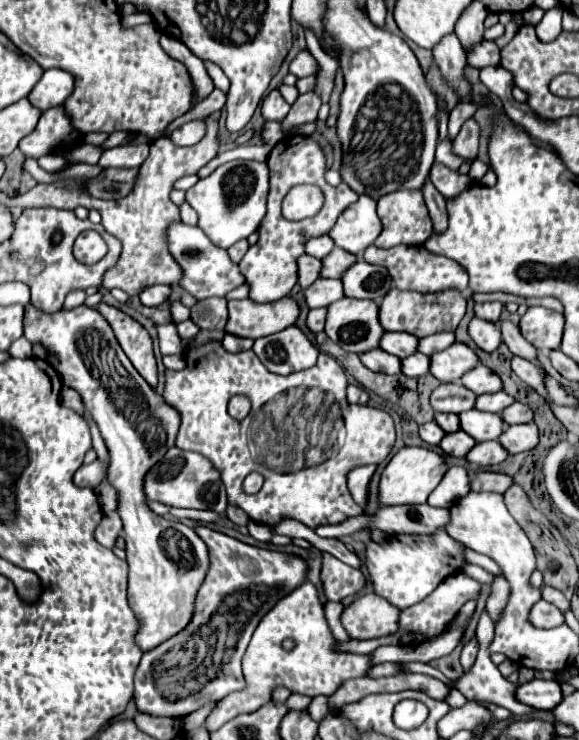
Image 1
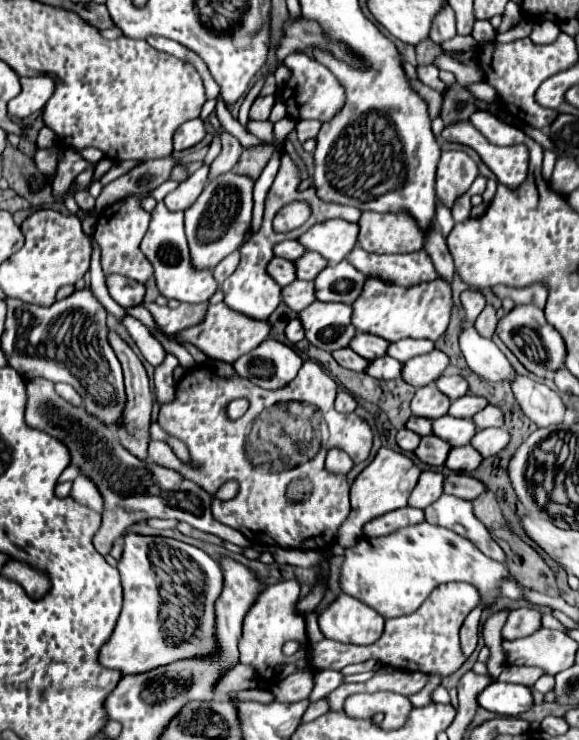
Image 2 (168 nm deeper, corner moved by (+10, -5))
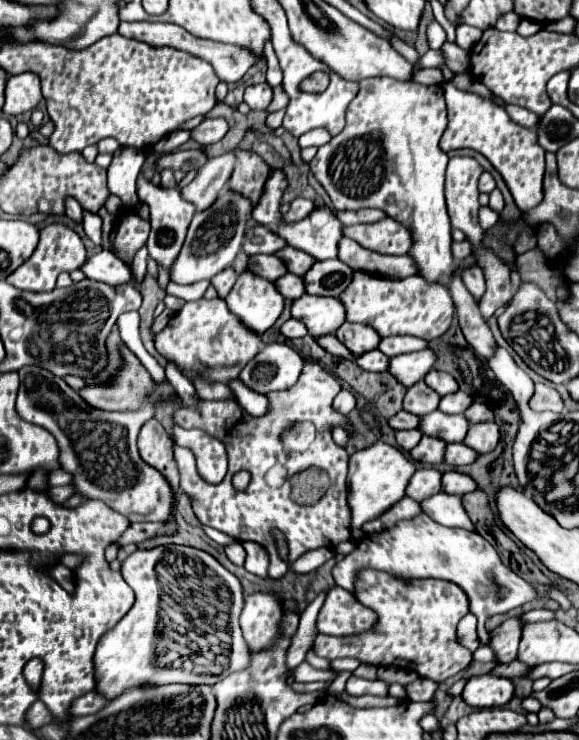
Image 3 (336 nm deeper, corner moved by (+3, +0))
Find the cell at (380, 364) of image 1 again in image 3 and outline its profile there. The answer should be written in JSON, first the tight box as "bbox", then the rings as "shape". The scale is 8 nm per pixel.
{"bbox":[317,336,355,360],"shape":[[[325,336],[325,338],[317,338],[317,344],[321,344],[329,354],[333,356],[341,356],[345,360],[355,360],[355,354],[351,350],[347,350],[335,336]]]}

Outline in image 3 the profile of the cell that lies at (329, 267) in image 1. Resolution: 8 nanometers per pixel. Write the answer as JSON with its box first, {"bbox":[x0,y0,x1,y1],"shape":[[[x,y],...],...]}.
{"bbox":[277,246,315,276],"shape":[[[285,246],[285,250],[279,250],[277,256],[285,262],[287,270],[297,276],[303,276],[315,262],[315,258],[311,258],[309,254],[303,254],[303,250],[297,250],[291,246]]]}

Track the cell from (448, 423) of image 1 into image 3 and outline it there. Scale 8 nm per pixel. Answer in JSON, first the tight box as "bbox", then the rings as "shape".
{"bbox":[389,410,421,430],"shape":[[[401,410],[397,416],[393,416],[391,420],[389,420],[389,424],[395,428],[395,430],[407,430],[407,428],[417,428],[419,426],[419,422],[421,422],[421,418],[419,416],[413,416],[413,414],[409,414],[409,412],[405,412],[405,410]]]}

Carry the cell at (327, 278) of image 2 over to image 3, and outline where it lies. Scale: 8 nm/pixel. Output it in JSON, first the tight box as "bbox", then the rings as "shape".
{"bbox":[303,260,353,296],"shape":[[[319,260],[311,266],[311,270],[303,276],[307,294],[317,296],[337,296],[341,294],[353,280],[353,268],[335,260]]]}

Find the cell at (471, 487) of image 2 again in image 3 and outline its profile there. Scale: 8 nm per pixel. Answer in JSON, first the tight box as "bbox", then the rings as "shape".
{"bbox":[443,470,477,496],"shape":[[[455,470],[443,474],[443,492],[465,496],[473,490],[477,490],[477,482],[471,476],[467,476],[463,472],[455,472]]]}

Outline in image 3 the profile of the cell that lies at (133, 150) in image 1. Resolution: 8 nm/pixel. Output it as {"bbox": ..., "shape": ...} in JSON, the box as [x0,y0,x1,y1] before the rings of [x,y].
{"bbox":[65,196,81,220],"shape":[[[67,196],[65,198],[65,214],[71,218],[71,220],[81,220],[81,206],[75,198]]]}

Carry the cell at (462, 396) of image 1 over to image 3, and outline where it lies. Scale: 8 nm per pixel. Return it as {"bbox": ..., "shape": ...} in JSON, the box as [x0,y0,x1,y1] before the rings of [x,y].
{"bbox":[403,380,441,416],"shape":[[[421,380],[407,390],[403,410],[411,412],[411,414],[417,414],[417,416],[425,416],[425,414],[437,410],[439,402],[441,402],[441,396]]]}

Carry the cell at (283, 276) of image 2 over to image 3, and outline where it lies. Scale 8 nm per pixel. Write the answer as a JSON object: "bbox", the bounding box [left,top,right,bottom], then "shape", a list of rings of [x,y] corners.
{"bbox":[247,254,287,282],"shape":[[[265,254],[249,256],[247,266],[249,266],[255,274],[259,274],[261,278],[267,278],[267,280],[271,280],[271,282],[287,274],[285,264],[283,264],[277,256],[265,256]]]}

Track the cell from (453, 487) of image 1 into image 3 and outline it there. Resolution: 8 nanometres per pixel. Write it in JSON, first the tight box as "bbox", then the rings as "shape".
{"bbox":[407,468,443,502],"shape":[[[419,468],[407,486],[407,496],[423,502],[429,496],[441,492],[441,476],[443,474],[437,468]]]}

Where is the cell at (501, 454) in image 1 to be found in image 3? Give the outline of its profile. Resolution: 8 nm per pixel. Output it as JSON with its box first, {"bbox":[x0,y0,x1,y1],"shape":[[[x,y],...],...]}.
{"bbox":[445,442,477,466],"shape":[[[459,442],[459,444],[447,444],[445,450],[445,462],[451,466],[465,466],[465,464],[473,464],[477,460],[477,452],[471,450],[467,444]]]}

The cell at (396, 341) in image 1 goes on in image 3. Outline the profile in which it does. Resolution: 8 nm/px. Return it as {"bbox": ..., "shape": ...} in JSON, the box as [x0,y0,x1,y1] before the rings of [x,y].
{"bbox":[337,322,381,356],"shape":[[[345,322],[345,326],[341,326],[341,330],[337,330],[337,338],[349,350],[353,350],[353,354],[357,354],[357,356],[361,356],[369,350],[375,350],[381,342],[381,336],[375,330],[369,330],[369,326],[357,326],[357,324],[349,324],[349,322]]]}

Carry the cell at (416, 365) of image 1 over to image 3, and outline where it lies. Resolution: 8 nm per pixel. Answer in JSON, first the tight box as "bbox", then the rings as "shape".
{"bbox":[355,350,391,372],"shape":[[[371,350],[371,352],[365,352],[365,354],[357,356],[355,362],[367,372],[385,372],[389,368],[391,358],[385,356],[381,350]]]}

